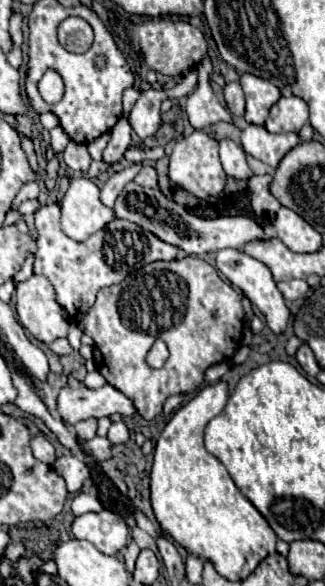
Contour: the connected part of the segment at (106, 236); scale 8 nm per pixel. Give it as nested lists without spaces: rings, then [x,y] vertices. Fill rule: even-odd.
[[[58,204],[40,206],[36,212],[36,230],[38,230],[38,252],[34,260],[34,274],[46,276],[58,296],[58,304],[68,312],[70,320],[78,322],[94,304],[100,288],[120,284],[128,274],[140,270],[142,266],[156,260],[174,260],[178,248],[158,240],[152,232],[142,230],[140,226],[114,218],[104,230],[92,234],[84,242],[68,238],[58,220]]]

